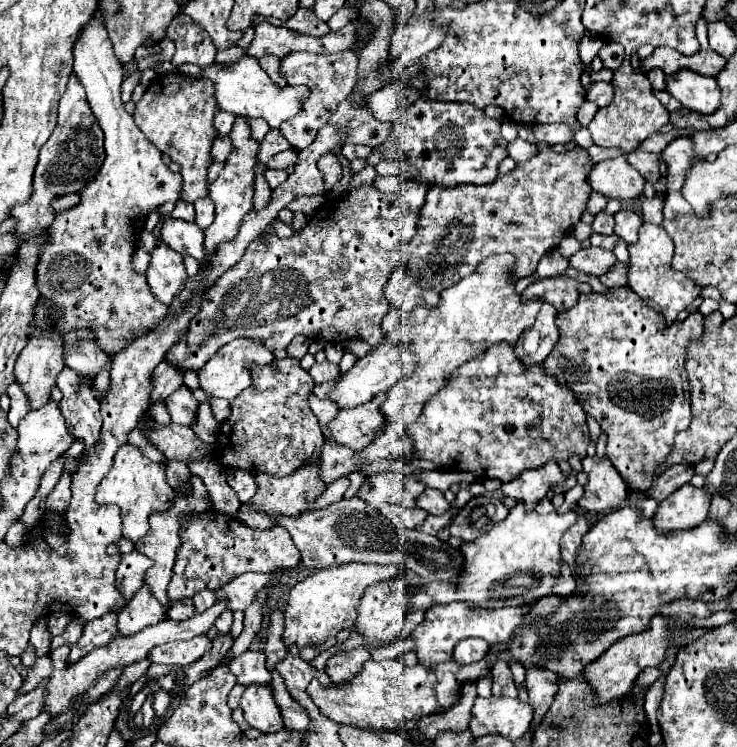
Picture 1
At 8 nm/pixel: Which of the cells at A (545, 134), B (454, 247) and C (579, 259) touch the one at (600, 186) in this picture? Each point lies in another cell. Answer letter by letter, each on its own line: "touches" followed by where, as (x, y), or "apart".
A: apart
B: touches (587, 178)
C: apart

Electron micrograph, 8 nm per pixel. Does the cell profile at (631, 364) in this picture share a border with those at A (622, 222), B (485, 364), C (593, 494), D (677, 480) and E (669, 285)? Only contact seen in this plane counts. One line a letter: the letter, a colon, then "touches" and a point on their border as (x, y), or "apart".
A: apart
B: touches (566, 387)
C: touches (618, 473)
D: touches (651, 485)
E: touches (664, 323)

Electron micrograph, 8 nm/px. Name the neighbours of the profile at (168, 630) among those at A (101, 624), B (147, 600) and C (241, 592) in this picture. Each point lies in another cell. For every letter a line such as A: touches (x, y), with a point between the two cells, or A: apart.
A: touches (92, 650)
B: touches (143, 628)
C: touches (225, 601)

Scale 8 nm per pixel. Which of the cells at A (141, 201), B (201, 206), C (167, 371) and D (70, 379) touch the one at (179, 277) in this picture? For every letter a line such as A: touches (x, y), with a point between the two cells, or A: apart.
A: touches (153, 293)
B: apart
C: apart
D: apart

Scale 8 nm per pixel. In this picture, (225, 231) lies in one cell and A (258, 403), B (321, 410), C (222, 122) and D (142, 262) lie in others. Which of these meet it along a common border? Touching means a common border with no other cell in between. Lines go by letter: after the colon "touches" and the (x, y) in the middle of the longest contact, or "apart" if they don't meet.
A: apart
B: apart
C: touches (232, 126)
D: apart

